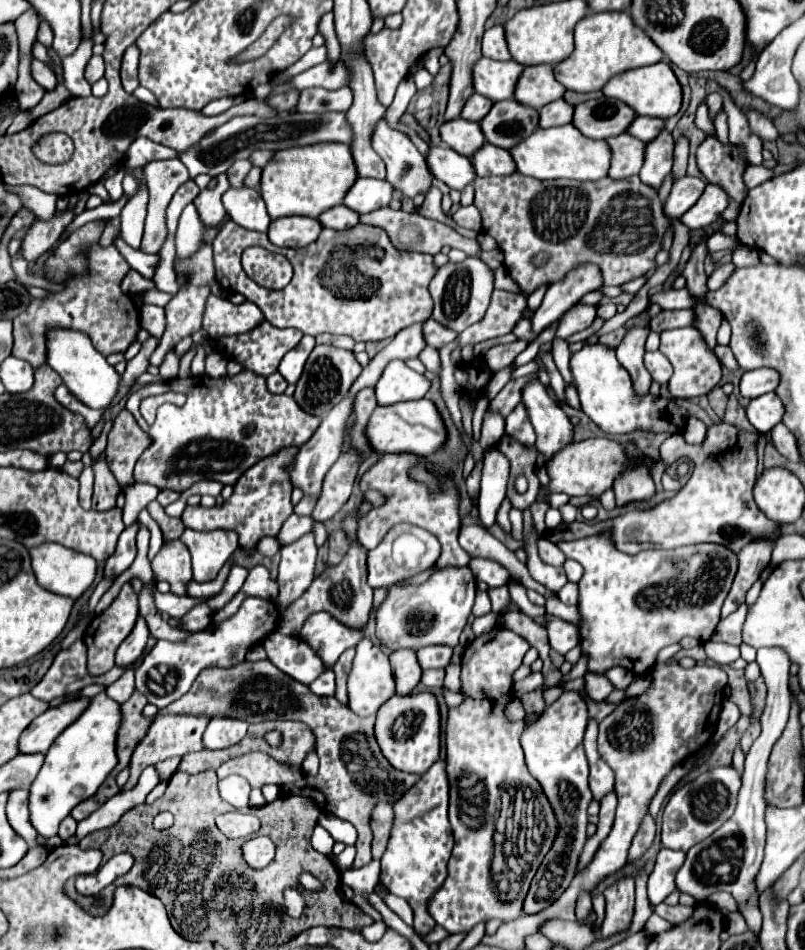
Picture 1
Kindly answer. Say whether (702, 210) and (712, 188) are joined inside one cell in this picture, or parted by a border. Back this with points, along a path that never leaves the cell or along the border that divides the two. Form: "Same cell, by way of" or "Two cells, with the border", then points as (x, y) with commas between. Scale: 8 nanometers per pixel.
Same cell, by way of (712, 199)

